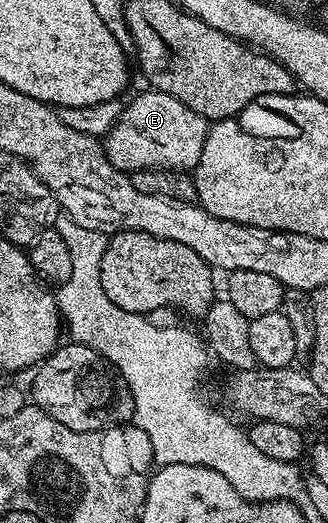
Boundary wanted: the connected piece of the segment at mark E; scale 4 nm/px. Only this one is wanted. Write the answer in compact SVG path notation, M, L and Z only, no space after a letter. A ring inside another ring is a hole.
M145 91L122 110L120 119L104 138L106 158L123 171L136 169L181 169L190 171L204 151L208 122L184 107L180 99L157 91Z

